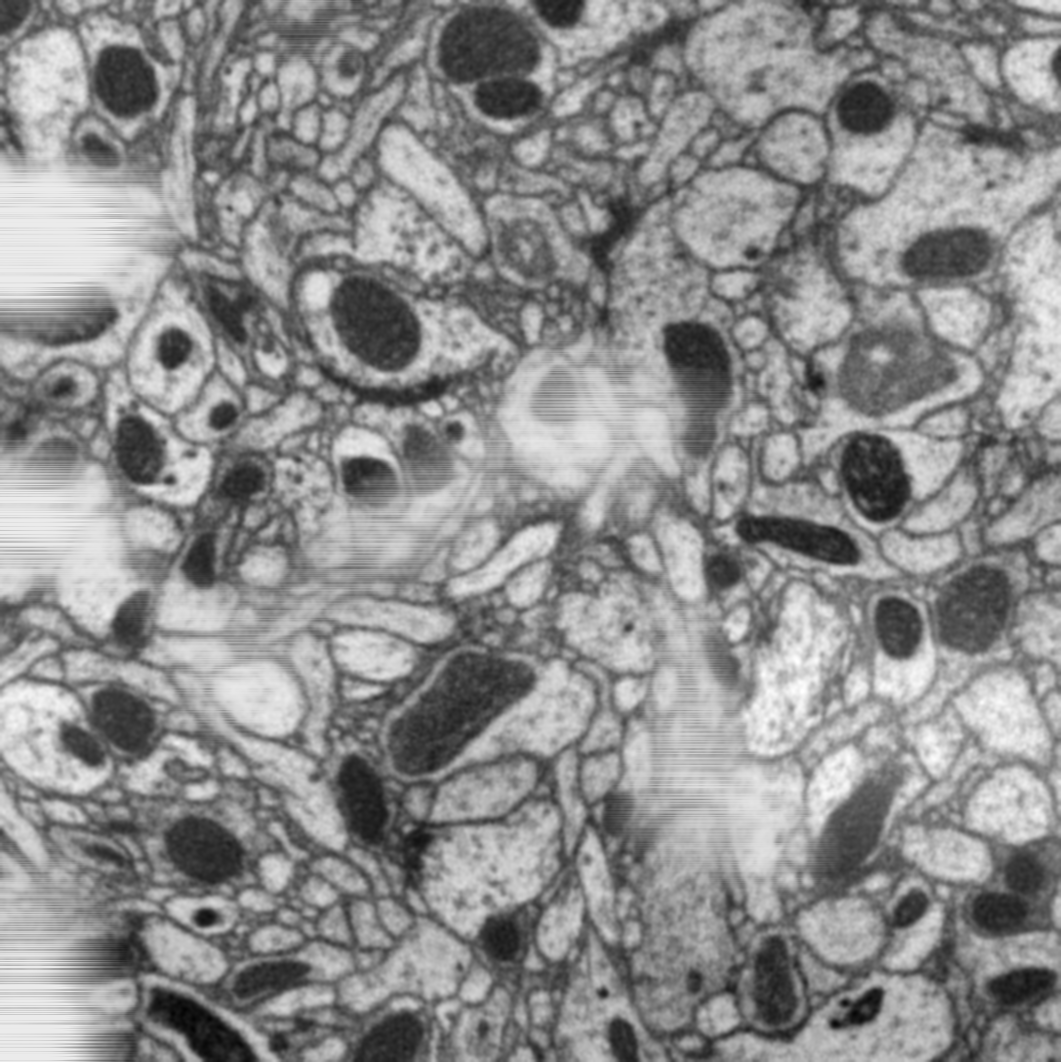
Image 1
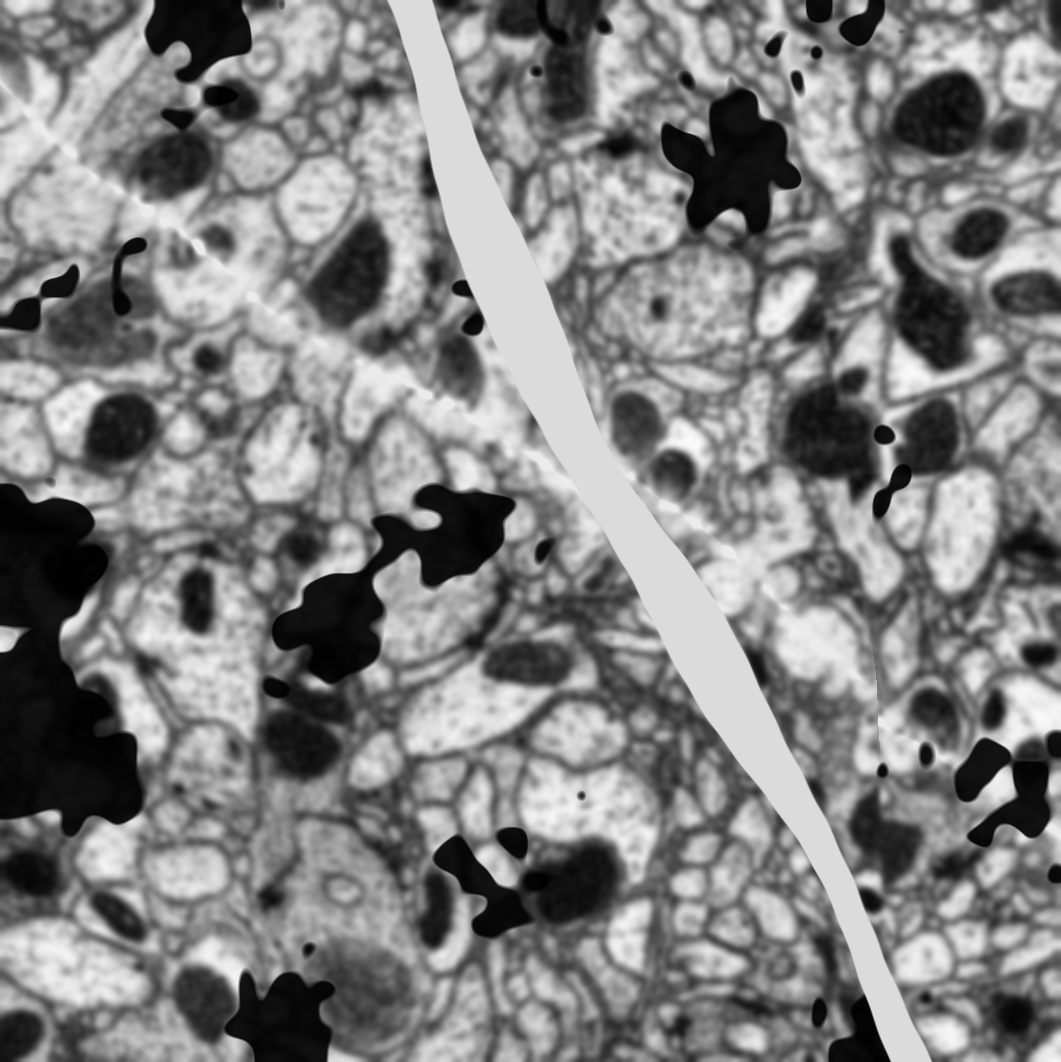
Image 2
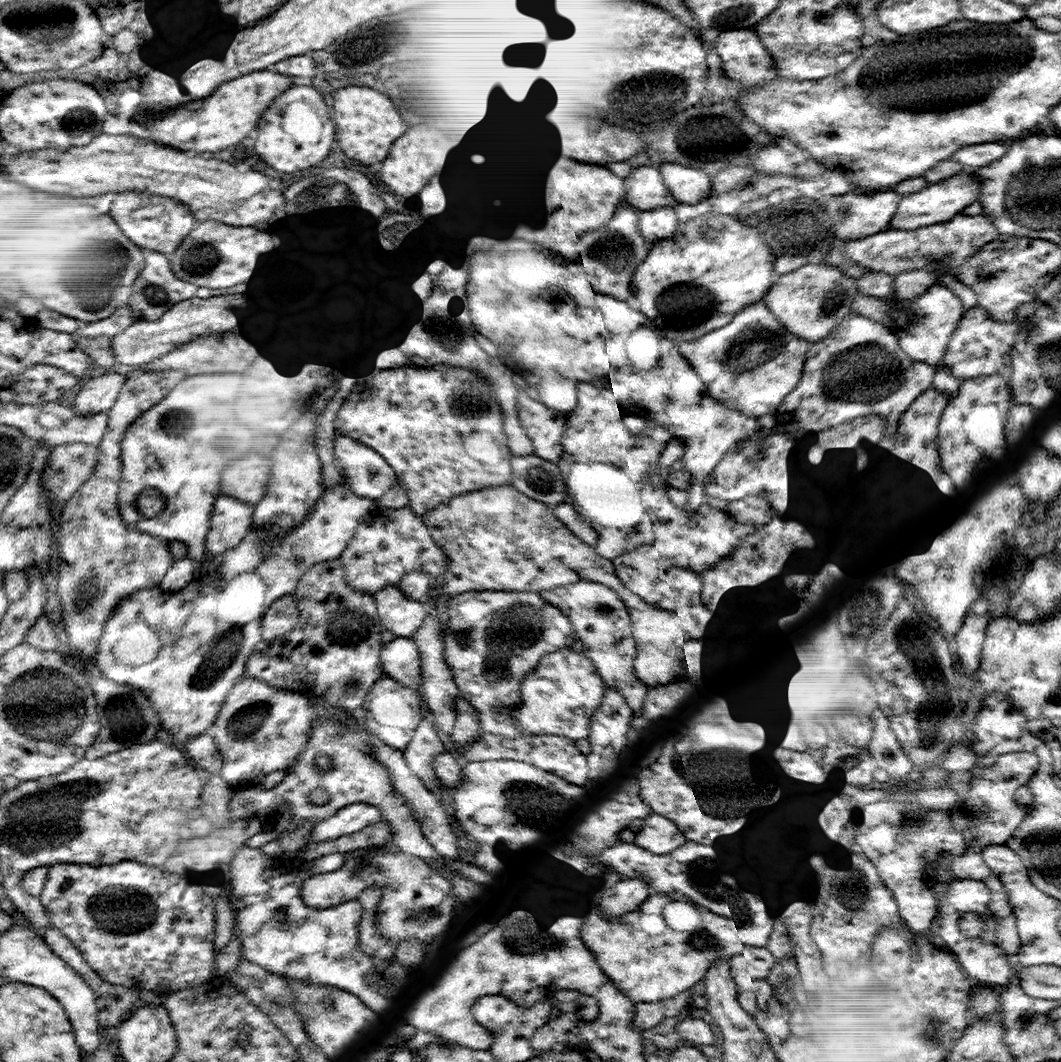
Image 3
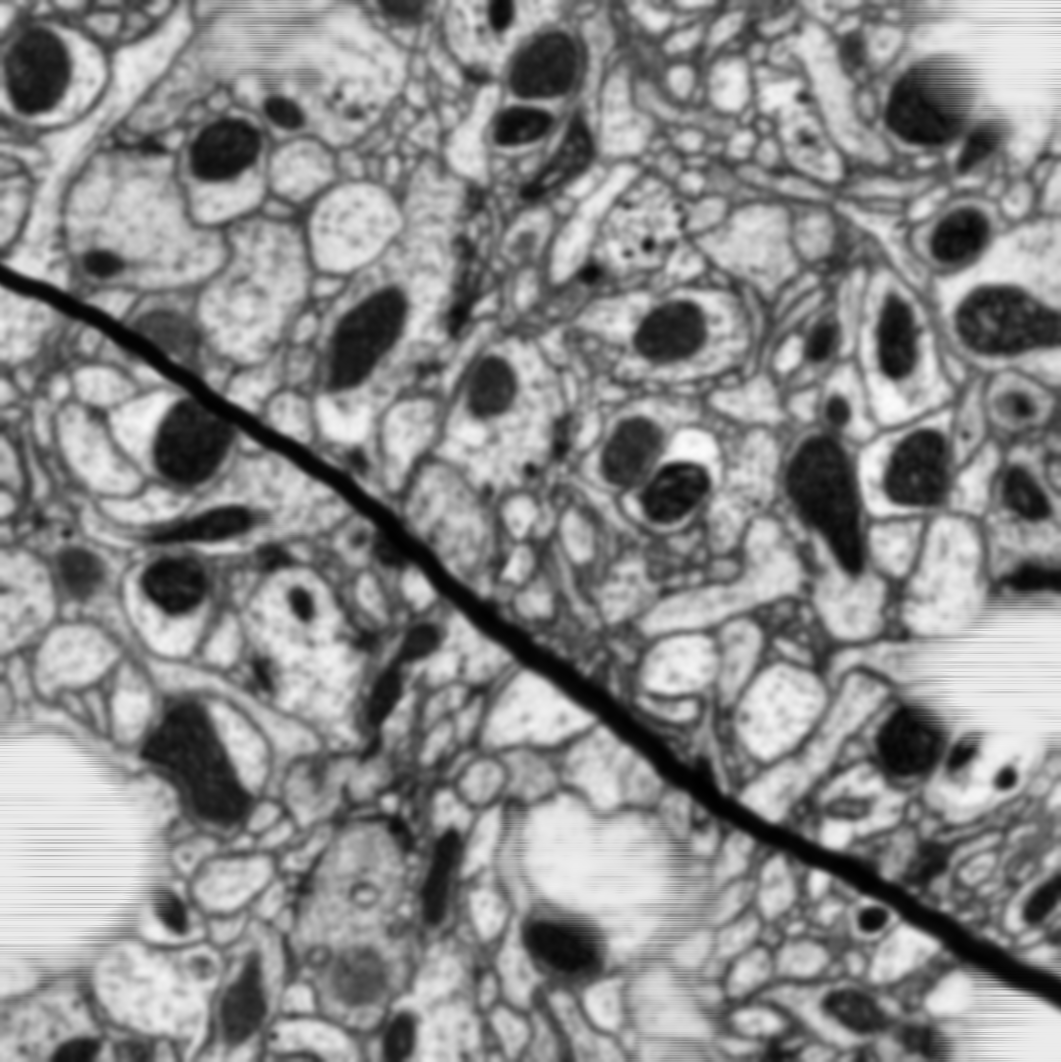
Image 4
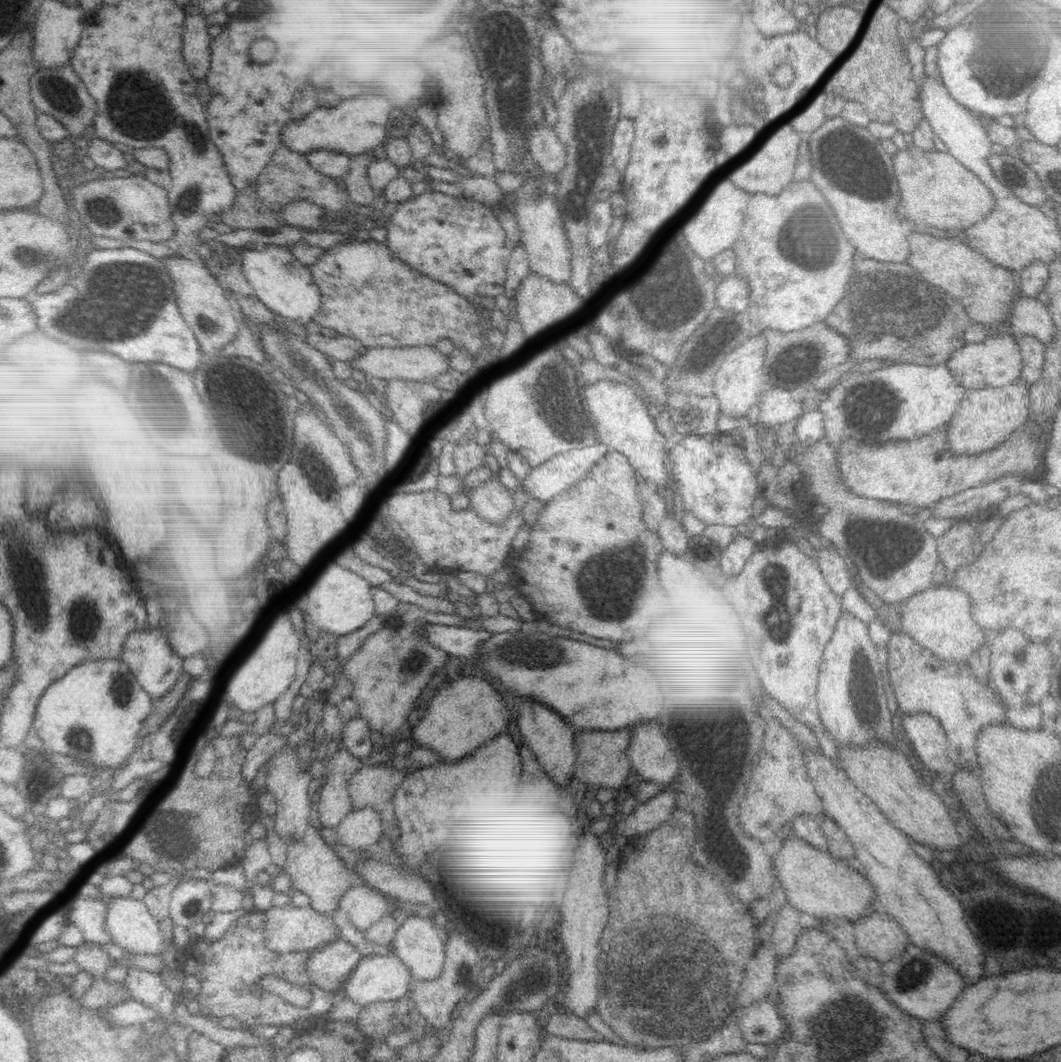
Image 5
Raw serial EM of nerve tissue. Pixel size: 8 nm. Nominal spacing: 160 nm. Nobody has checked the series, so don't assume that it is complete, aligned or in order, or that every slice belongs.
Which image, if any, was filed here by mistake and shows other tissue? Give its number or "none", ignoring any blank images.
3

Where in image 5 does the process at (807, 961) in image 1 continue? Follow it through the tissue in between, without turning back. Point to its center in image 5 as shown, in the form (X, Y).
(881, 938)

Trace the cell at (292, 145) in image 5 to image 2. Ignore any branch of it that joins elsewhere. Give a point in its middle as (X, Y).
(708, 78)

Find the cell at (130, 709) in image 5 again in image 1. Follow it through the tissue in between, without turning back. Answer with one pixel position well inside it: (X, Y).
(40, 732)

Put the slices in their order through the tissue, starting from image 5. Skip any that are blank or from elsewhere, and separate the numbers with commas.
5, 2, 4, 1

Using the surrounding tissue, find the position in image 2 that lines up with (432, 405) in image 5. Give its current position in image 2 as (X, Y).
(640, 393)

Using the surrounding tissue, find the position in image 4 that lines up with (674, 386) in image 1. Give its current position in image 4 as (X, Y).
(376, 388)

